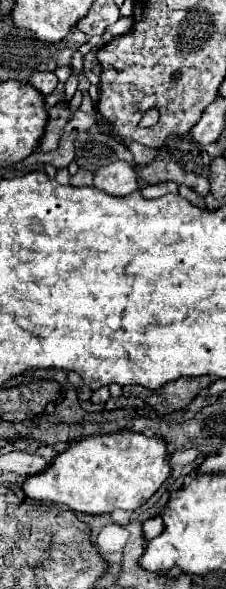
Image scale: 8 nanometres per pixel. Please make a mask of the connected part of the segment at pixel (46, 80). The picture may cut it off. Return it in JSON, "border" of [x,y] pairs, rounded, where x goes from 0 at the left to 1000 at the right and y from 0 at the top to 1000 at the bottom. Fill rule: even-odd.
{"border":[[[186,121],[186,124],[150,124],[150,127],[124,134],[124,141],[133,141],[150,151],[168,151],[186,161],[221,161],[221,158],[239,154],[257,134],[248,134],[248,127],[221,124],[221,121]]]}

